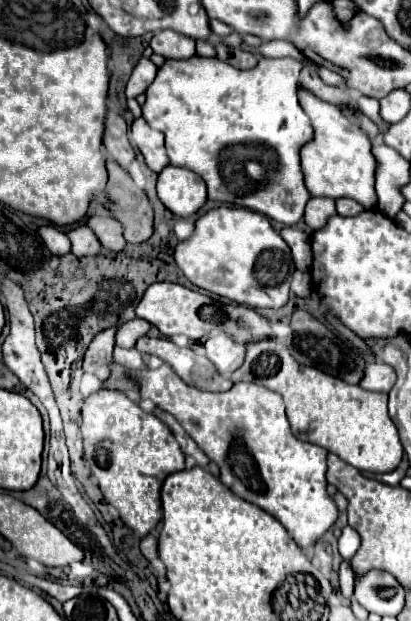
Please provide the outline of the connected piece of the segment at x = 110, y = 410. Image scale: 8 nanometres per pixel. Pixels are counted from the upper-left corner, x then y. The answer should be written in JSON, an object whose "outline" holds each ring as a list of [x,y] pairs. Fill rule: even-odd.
{"outline":[[[118,390],[90,394],[82,408],[84,454],[104,498],[120,512],[122,522],[138,536],[148,536],[162,518],[160,488],[166,476],[184,470],[184,454],[170,428]]]}

